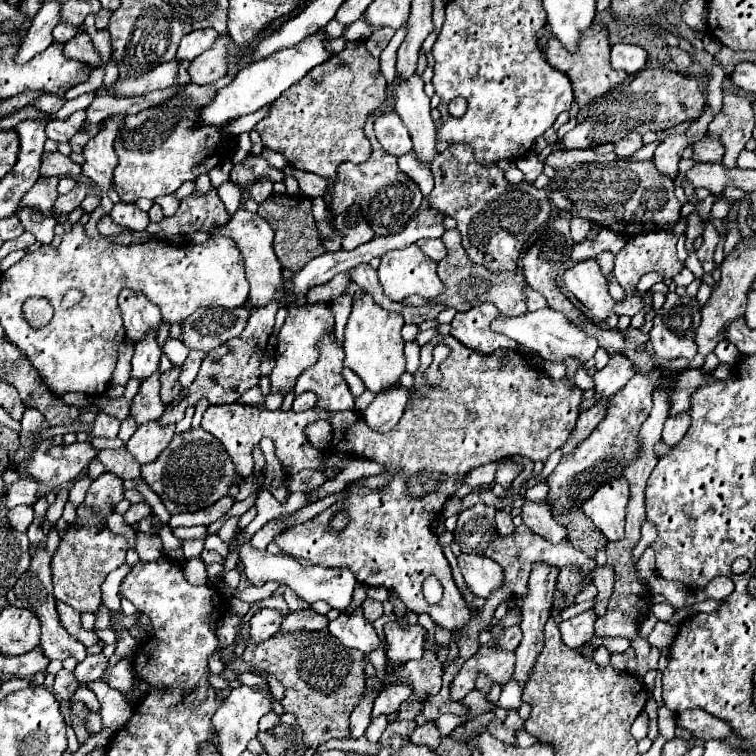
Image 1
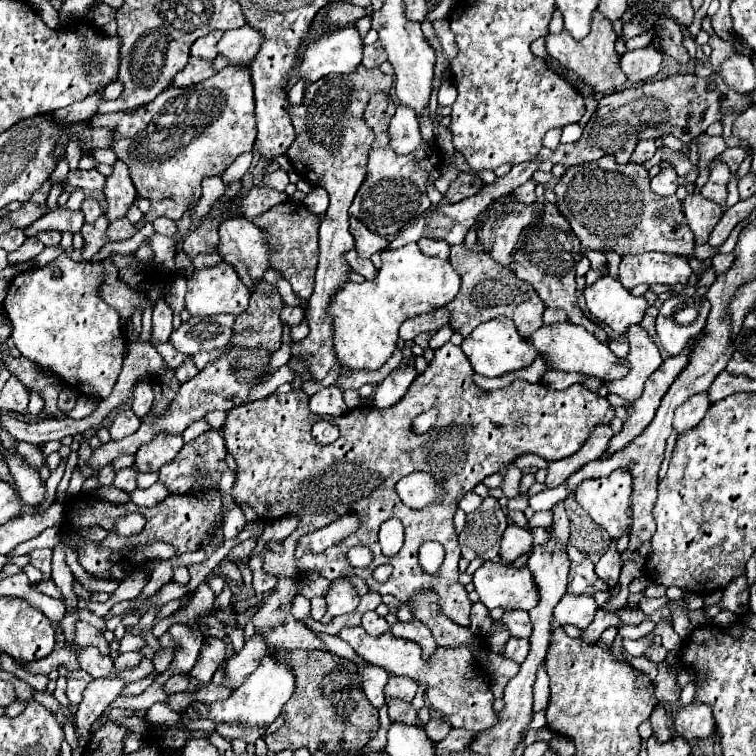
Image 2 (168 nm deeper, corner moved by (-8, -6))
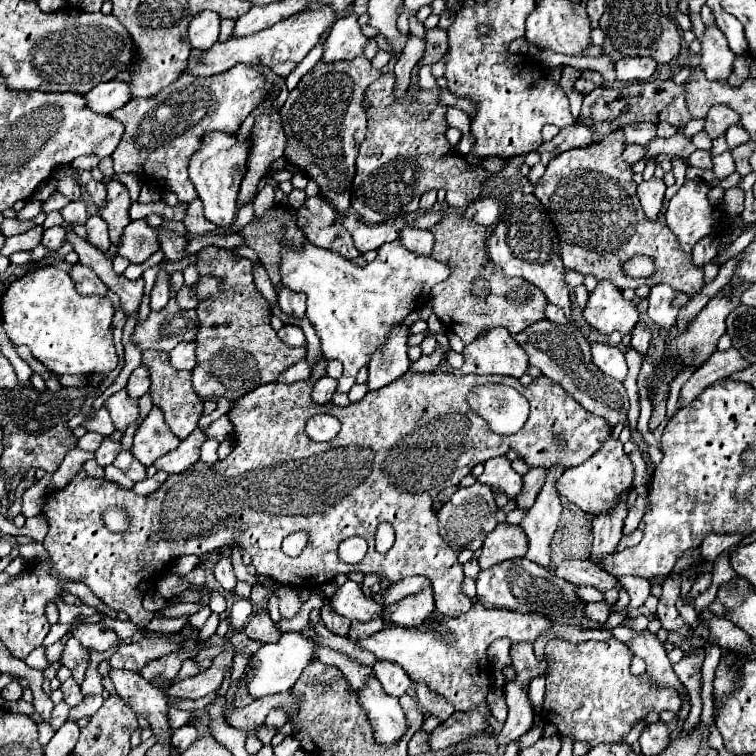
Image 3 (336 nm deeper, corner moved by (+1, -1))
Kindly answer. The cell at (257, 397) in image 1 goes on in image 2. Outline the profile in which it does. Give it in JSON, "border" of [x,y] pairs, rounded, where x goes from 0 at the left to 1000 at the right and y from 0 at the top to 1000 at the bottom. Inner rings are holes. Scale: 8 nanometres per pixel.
{"border":[[[376,430],[373,437],[373,458],[360,470],[357,476],[356,497],[360,497],[373,483],[381,480],[382,475],[385,474],[384,464],[386,452],[388,451],[384,446],[384,433]]]}

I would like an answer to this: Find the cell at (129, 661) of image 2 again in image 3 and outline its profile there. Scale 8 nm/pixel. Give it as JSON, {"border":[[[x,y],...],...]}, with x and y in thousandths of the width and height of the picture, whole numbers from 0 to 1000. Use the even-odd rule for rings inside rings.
{"border":[[[197,841],[176,852],[160,852],[152,865],[144,868],[147,884],[187,889],[197,876],[239,860],[239,841]]]}

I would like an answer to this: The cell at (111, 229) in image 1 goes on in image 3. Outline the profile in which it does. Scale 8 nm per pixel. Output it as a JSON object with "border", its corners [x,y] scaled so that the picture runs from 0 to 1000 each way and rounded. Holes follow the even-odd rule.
{"border":[[[107,265],[102,267],[91,267],[83,278],[81,286],[86,294],[97,294],[97,296],[112,296],[115,291],[115,280],[112,280],[112,270]]]}

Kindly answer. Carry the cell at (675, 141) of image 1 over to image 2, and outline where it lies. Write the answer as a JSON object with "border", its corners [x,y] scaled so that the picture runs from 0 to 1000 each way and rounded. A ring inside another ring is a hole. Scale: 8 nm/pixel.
{"border":[[[876,221],[876,224],[870,226],[870,231],[862,234],[860,247],[862,247],[865,255],[884,261],[884,258],[892,258],[894,250],[897,250],[894,237],[897,237],[897,229],[894,229],[892,221]]]}

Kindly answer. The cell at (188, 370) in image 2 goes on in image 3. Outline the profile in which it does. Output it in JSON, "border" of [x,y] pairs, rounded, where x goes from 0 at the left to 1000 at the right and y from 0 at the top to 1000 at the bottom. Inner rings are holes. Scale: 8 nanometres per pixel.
{"border":[[[239,452],[239,458],[234,458],[231,463],[224,466],[226,471],[226,481],[234,489],[255,489],[261,481],[261,471],[258,471],[258,452]]]}

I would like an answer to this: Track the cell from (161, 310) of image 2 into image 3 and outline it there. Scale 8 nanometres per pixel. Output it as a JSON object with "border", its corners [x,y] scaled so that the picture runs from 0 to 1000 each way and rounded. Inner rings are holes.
{"border":[[[210,357],[202,386],[200,386],[200,410],[213,410],[224,399],[224,362],[221,357]]]}

